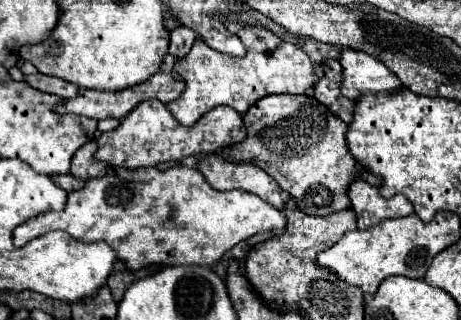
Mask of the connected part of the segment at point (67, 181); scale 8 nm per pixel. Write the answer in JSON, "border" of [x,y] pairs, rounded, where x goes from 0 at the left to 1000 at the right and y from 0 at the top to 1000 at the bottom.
{"border":[[[139,541],[139,547],[113,547],[113,566],[126,578],[126,584],[134,584],[139,597],[165,597],[165,591],[178,591],[182,584],[182,566],[174,566],[174,559],[165,559],[161,547],[152,547],[152,541]]]}

